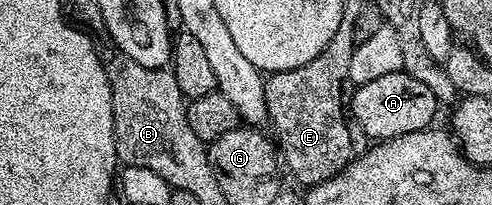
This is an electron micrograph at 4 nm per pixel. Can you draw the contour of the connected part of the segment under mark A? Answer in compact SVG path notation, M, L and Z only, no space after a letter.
M404 69L395 73L387 73L383 77L375 77L375 81L356 84L352 88L351 98L347 103L351 119L369 141L394 139L403 137L403 133L415 133L434 126L433 118L437 115L439 104L435 93L423 85L423 81L415 81Z

